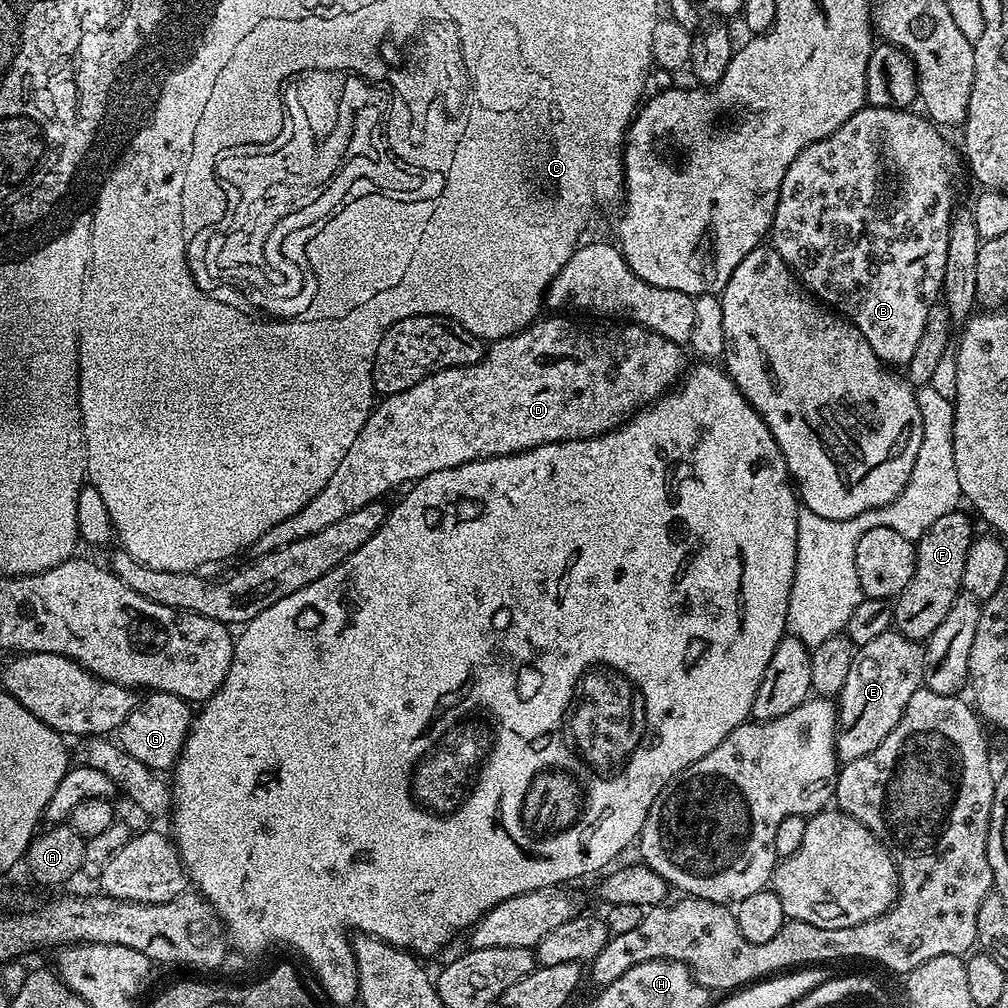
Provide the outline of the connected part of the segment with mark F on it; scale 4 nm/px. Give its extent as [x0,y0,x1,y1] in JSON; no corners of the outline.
[894,510,974,642]

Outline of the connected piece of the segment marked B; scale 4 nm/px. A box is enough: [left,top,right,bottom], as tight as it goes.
[770,106,962,366]

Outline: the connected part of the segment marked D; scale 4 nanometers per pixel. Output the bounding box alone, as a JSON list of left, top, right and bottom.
[254,314,685,556]

